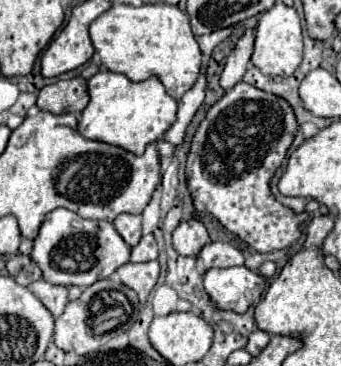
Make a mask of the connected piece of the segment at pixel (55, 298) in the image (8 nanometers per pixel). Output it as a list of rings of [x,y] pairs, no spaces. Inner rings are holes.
[[[36,280],[28,286],[30,292],[40,298],[40,302],[52,312],[52,316],[60,316],[64,312],[64,306],[68,304],[68,288],[48,284],[46,280]]]

